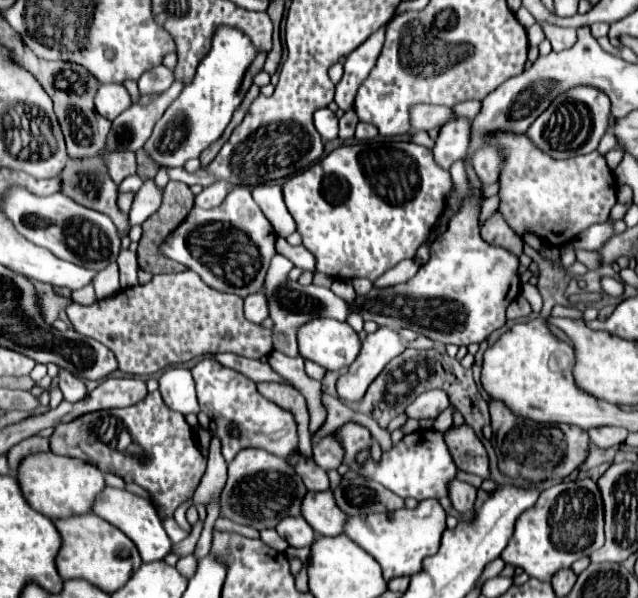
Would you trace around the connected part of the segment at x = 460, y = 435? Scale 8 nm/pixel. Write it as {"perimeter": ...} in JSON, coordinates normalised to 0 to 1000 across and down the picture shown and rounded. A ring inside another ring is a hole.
{"perimeter":[[[734,711],[702,717],[699,744],[705,747],[708,768],[721,788],[749,794],[755,801],[768,798],[768,774],[765,774],[762,751]]]}

